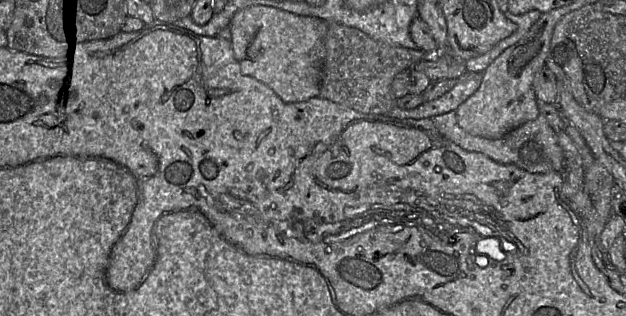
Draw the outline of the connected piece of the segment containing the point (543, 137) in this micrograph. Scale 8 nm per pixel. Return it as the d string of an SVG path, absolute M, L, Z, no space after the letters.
M455 111L437 115L430 119L444 138L464 150L482 153L498 163L513 164L529 173L562 172L564 166L563 150L559 145L557 133L542 115L509 131L499 139L487 139L467 133L458 125Z

